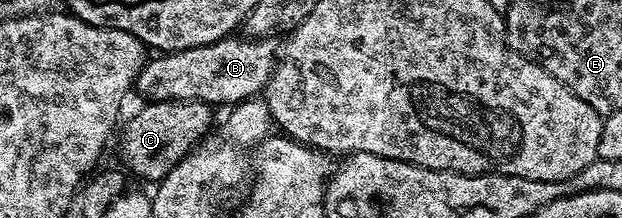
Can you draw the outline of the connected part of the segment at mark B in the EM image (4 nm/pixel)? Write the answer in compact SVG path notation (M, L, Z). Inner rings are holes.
M230 36L221 38L215 44L207 44L199 48L161 52L150 57L141 67L135 79L135 90L145 97L146 103L151 102L207 102L218 104L222 102L225 108L232 107L238 102L244 102L254 96L260 95L269 83L273 74L273 67L279 57L278 47L273 47L274 39L254 38L252 36Z

